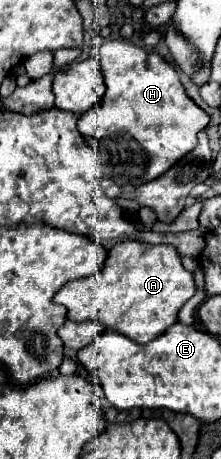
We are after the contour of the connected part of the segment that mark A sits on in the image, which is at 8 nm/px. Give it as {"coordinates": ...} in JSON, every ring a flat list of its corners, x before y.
{"coordinates":[[125,240,109,250,103,270,67,282,55,294,55,302,67,308,67,318,73,322,95,320,133,342,147,344,177,322,177,312,195,290,193,274,183,268,173,246]]}

